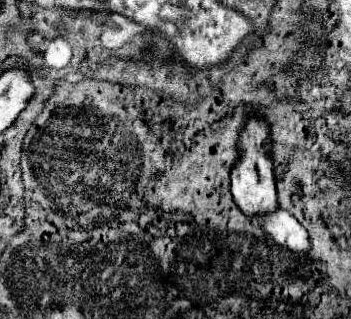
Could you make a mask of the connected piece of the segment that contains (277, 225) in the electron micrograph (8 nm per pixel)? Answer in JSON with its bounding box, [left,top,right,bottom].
[256,210,310,254]

